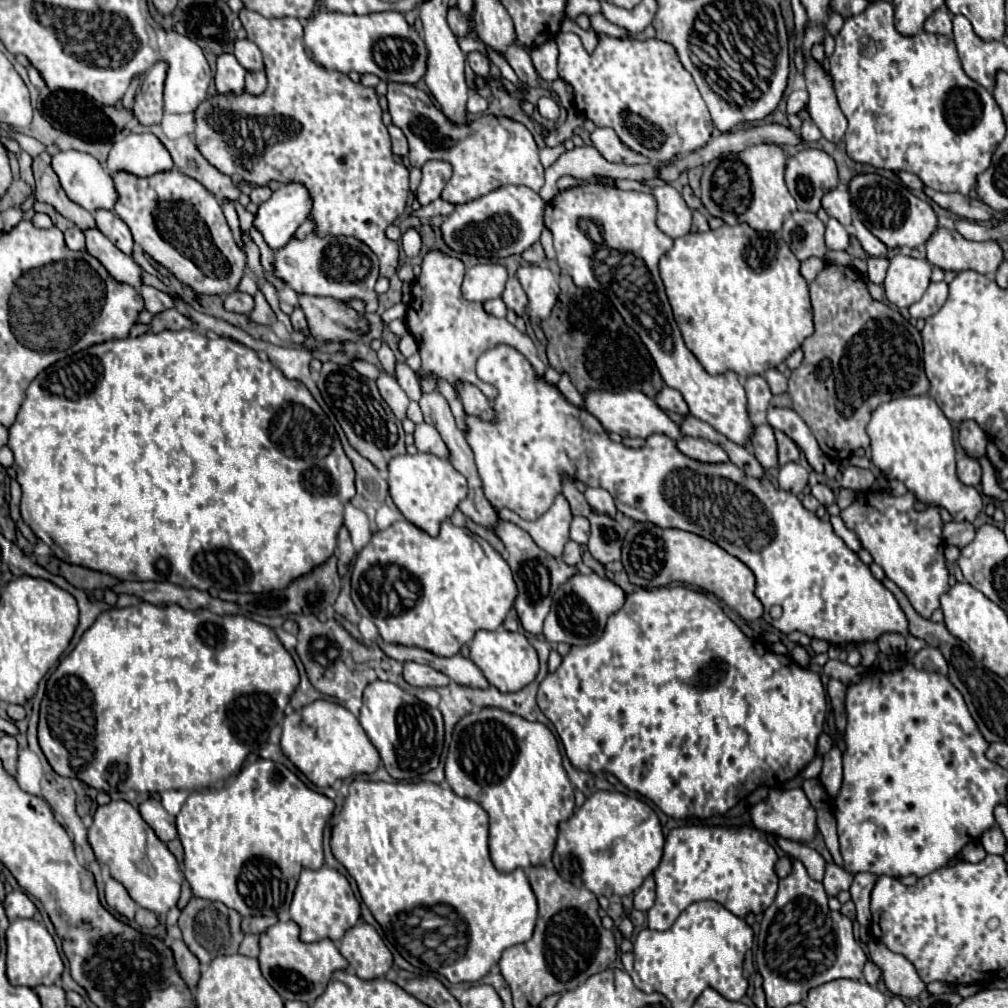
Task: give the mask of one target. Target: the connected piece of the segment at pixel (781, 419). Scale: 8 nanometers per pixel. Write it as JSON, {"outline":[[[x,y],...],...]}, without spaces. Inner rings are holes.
{"outline":[[[770,407],[768,409],[768,423],[774,429],[784,431],[790,439],[794,439],[794,443],[798,443],[798,447],[804,451],[804,455],[814,471],[818,471],[818,473],[824,471],[824,455],[822,455],[814,435],[810,433],[808,425],[802,421],[802,417],[794,409]]]}

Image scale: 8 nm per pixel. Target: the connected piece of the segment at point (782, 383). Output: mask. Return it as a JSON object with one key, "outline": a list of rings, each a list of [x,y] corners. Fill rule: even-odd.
{"outline":[[[768,369],[766,373],[764,373],[764,379],[768,381],[768,385],[770,385],[770,389],[772,389],[772,393],[774,395],[780,395],[780,393],[786,393],[786,389],[788,389],[788,379],[778,371],[778,369]]]}

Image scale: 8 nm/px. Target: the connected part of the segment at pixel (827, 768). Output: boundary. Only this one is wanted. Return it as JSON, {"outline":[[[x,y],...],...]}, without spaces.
{"outline":[[[834,745],[826,755],[824,755],[824,767],[820,773],[820,783],[828,791],[828,795],[836,797],[842,785],[842,753]]]}

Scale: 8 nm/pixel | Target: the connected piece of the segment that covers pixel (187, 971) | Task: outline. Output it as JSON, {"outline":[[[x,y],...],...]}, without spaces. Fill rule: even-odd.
{"outline":[[[182,939],[172,941],[170,947],[174,951],[174,959],[178,963],[178,971],[180,971],[182,979],[186,979],[190,989],[194,989],[198,979],[200,979],[200,963],[198,963],[196,955],[186,947],[186,943]]]}

